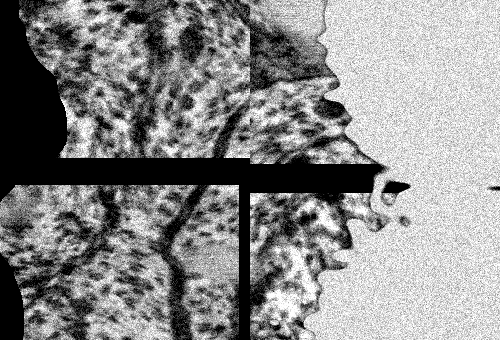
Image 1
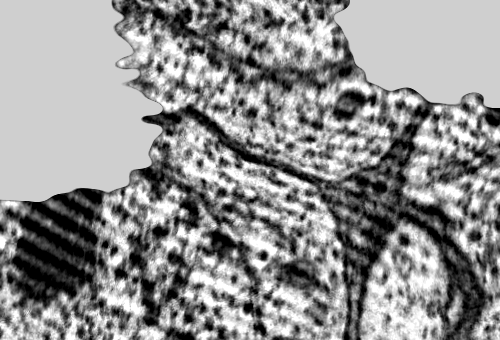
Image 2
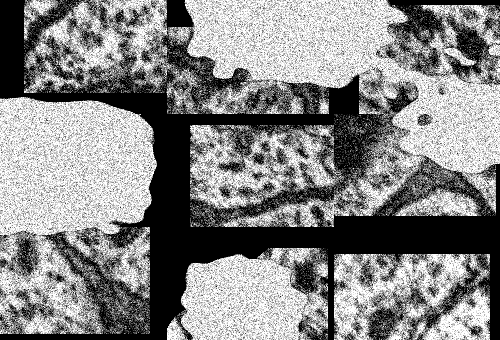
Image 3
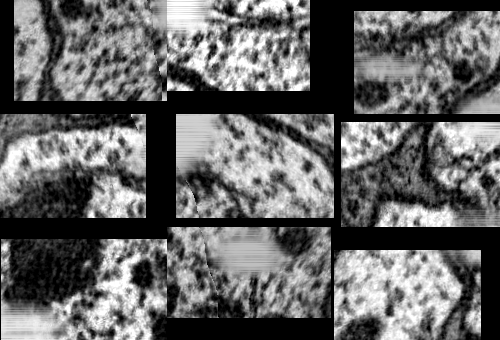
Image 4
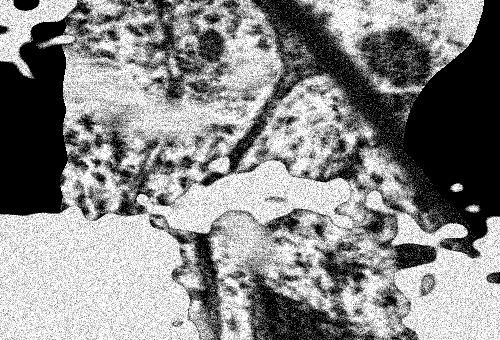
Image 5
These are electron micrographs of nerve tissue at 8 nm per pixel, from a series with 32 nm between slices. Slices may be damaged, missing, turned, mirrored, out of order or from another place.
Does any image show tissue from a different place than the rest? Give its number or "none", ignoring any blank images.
none

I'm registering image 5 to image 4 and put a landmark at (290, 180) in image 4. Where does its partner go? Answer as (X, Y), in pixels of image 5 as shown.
(314, 113)

